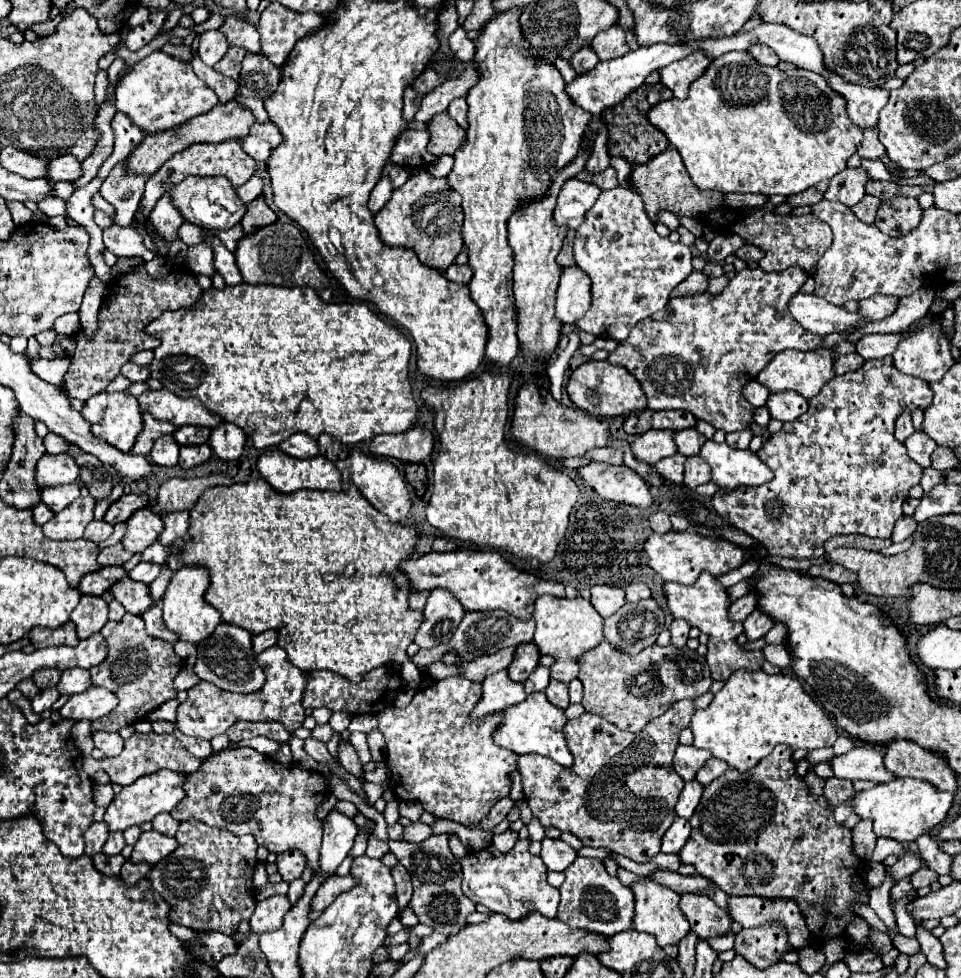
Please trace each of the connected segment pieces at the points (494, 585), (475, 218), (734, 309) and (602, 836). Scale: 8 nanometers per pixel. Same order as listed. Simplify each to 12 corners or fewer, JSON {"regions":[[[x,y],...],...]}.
{"regions":[[[494,550],[430,552],[402,562],[412,592],[452,590],[468,612],[532,618],[564,596]],[[494,14],[474,40],[462,196],[486,358],[518,354],[508,216],[582,148],[590,112]],[[802,268],[676,296],[610,352],[650,410],[746,430],[742,388],[822,348]],[[714,694],[636,734],[584,712],[574,768],[518,758],[544,828],[634,862],[660,852],[678,734]]]}

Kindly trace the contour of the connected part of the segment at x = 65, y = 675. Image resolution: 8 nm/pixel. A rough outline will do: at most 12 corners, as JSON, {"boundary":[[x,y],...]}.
{"boundary":[[84,668],[62,672],[58,690],[66,696],[90,688],[90,672]]}

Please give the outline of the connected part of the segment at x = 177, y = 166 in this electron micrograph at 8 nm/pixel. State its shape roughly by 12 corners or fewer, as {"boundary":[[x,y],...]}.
{"boundary":[[240,140],[192,144],[145,184],[136,230],[156,253],[144,222],[166,185],[184,176],[226,176],[234,188],[256,170]]}

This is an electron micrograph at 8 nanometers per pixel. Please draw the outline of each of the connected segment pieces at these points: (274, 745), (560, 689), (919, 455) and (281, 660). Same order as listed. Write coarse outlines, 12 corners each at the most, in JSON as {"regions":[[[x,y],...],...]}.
{"regions":[[[263,736],[230,742],[228,749],[252,747],[264,755],[272,755],[285,743]],[[550,680],[546,692],[554,706],[568,708],[568,686]],[[914,432],[904,446],[922,468],[930,466],[936,442],[926,432]],[[278,646],[258,654],[266,684],[188,690],[176,728],[212,740],[238,720],[302,726],[304,674]]]}

